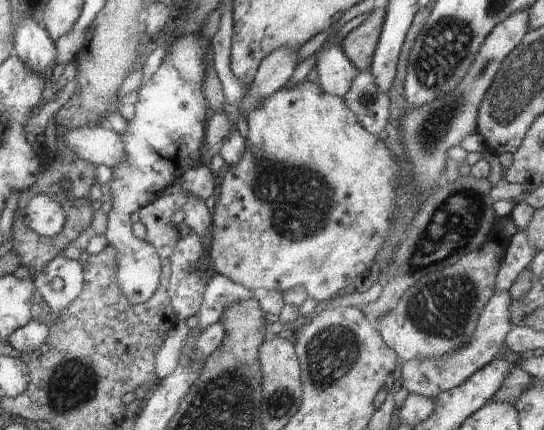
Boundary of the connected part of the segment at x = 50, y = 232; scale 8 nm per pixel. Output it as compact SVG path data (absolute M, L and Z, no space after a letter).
M38 193L25 210L27 226L44 237L57 236L63 230L65 219L60 201L47 193Z

